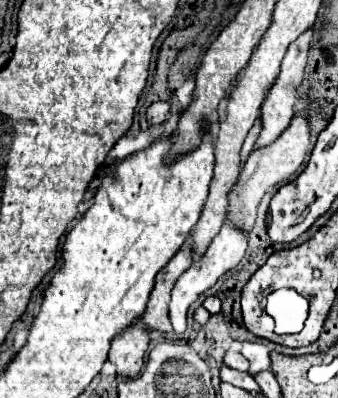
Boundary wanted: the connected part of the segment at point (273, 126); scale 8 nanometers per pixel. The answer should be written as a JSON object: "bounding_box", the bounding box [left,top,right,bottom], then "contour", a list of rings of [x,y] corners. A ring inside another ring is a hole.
{"bounding_box":[256,27,314,147],"contour":[[[314,27],[306,29],[288,49],[284,61],[282,61],[282,69],[280,69],[280,75],[278,79],[274,81],[266,101],[262,103],[262,121],[264,121],[264,129],[260,133],[260,141],[256,143],[256,147],[264,147],[268,143],[272,143],[292,121],[294,117],[294,103],[296,103],[296,93],[298,93],[298,87],[302,85],[304,81],[304,71],[306,71],[306,63],[308,63],[308,51],[312,47],[312,41],[314,41]]]}

